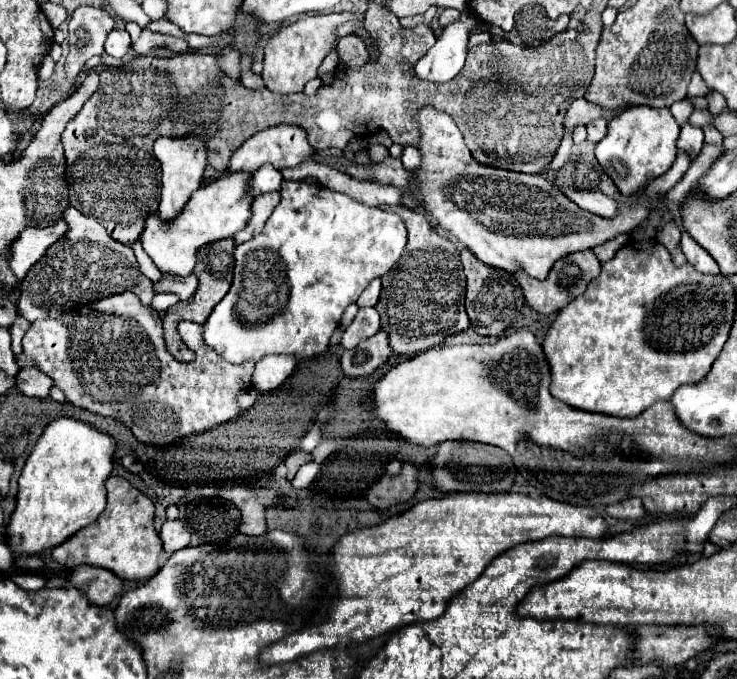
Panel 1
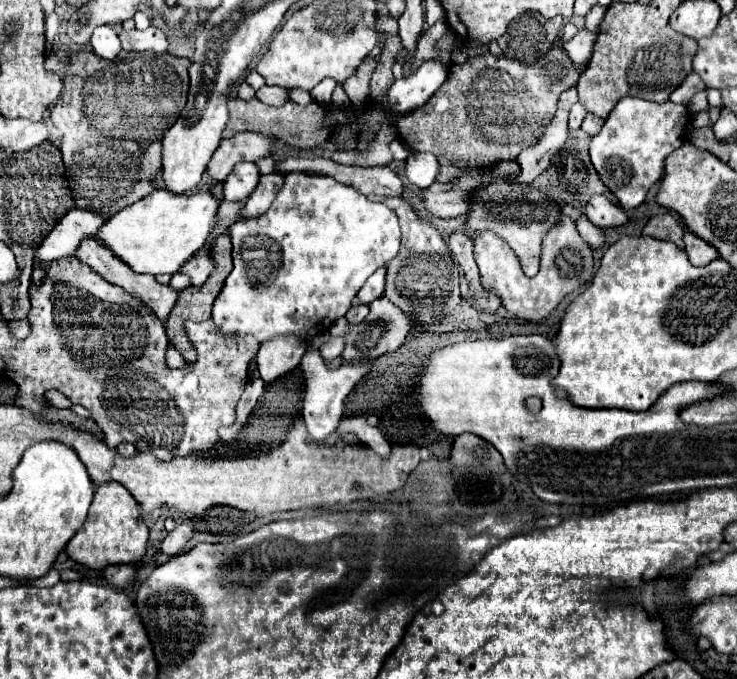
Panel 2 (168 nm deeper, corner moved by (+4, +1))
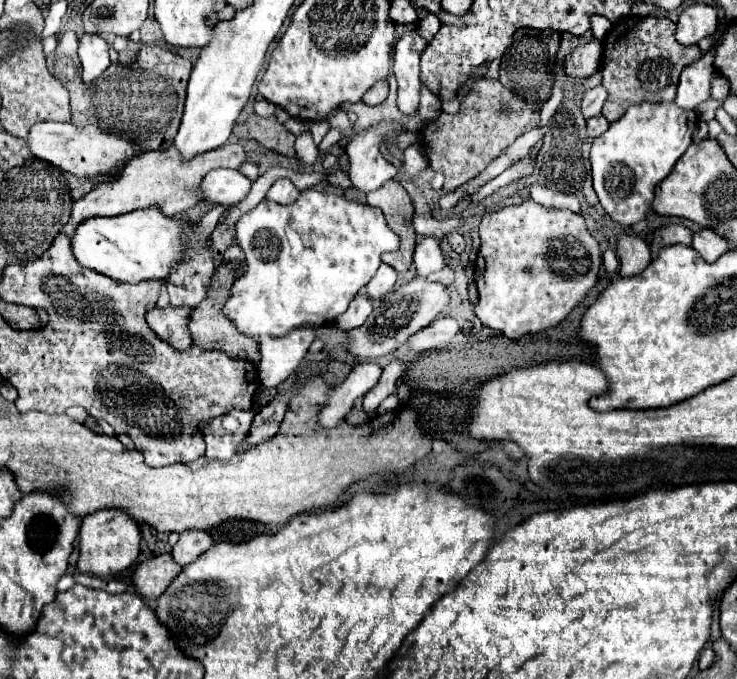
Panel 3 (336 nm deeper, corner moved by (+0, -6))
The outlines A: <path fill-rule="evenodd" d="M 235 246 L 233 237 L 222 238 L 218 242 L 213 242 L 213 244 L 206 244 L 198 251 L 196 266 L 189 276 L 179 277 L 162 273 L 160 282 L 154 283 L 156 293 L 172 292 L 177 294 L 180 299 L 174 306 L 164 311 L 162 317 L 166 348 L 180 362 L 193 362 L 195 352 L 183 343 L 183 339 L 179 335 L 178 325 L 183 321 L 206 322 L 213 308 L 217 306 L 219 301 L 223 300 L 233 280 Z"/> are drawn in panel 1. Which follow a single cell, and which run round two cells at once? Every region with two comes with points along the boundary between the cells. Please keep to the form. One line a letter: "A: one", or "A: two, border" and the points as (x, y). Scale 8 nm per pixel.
A: two, border (192, 272), (198, 280), (198, 286), (188, 298), (180, 301)

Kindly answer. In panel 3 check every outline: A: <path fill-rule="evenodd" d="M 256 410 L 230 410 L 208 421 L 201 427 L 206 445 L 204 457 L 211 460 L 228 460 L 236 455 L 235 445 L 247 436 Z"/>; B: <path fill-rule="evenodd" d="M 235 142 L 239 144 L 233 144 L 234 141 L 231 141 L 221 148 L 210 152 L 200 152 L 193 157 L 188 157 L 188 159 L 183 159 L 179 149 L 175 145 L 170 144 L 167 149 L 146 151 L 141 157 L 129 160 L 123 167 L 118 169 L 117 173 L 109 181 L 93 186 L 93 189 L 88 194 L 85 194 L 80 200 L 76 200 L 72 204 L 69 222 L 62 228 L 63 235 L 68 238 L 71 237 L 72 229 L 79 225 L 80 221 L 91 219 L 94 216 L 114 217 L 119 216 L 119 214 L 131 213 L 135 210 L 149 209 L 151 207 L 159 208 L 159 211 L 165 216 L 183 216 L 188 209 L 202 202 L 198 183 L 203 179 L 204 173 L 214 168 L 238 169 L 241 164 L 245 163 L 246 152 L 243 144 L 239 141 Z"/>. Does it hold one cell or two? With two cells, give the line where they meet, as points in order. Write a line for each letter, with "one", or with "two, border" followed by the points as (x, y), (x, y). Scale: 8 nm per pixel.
A: one
B: one

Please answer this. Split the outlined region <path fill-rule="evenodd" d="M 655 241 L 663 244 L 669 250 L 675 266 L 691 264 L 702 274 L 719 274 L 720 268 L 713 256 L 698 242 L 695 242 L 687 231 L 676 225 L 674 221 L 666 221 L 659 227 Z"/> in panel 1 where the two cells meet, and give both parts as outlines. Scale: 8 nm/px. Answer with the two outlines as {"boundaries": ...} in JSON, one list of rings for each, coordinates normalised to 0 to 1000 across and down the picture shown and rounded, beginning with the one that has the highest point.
{"boundaries":[[[[904,325],[890,342],[889,355],[900,359],[908,368],[916,392],[927,392],[931,378],[923,367],[923,351],[927,337],[920,334],[915,325]]],[[[925,340],[923,367],[931,378],[931,387],[938,389],[943,398],[953,404],[976,404],[977,395],[967,377],[959,371],[947,356],[943,356],[932,340]]]]}

